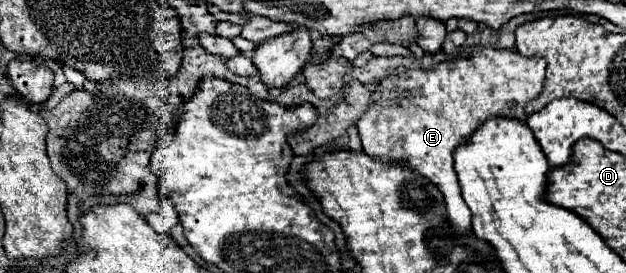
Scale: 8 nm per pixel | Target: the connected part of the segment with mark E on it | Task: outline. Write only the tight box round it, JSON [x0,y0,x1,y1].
[356,47,544,257]

